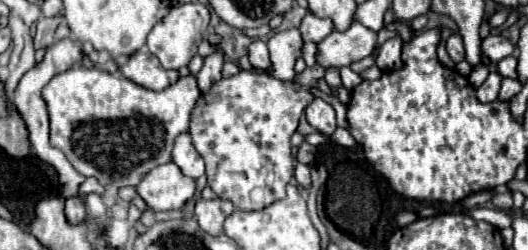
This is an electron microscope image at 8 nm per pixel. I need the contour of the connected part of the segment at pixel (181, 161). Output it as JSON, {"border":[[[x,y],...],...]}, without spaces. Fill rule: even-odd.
{"border":[[[181,133],[175,139],[175,147],[173,147],[173,163],[179,165],[179,169],[193,177],[199,179],[201,175],[205,175],[205,163],[201,159],[201,155],[197,153],[197,149],[193,147],[191,135],[189,133]]]}

